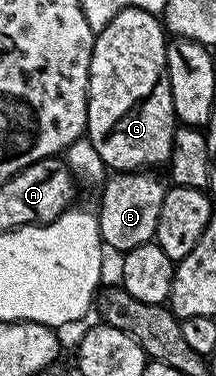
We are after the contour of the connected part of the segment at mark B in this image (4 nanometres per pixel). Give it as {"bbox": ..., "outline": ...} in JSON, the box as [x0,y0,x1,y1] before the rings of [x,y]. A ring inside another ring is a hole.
{"bbox":[97,171,168,255],"outline":[[[118,171],[105,178],[106,186],[102,189],[102,210],[97,210],[98,229],[102,233],[102,240],[107,246],[119,249],[119,254],[124,255],[129,249],[141,245],[148,245],[154,241],[156,219],[160,219],[160,203],[164,203],[168,185],[161,181],[154,171]]]}

